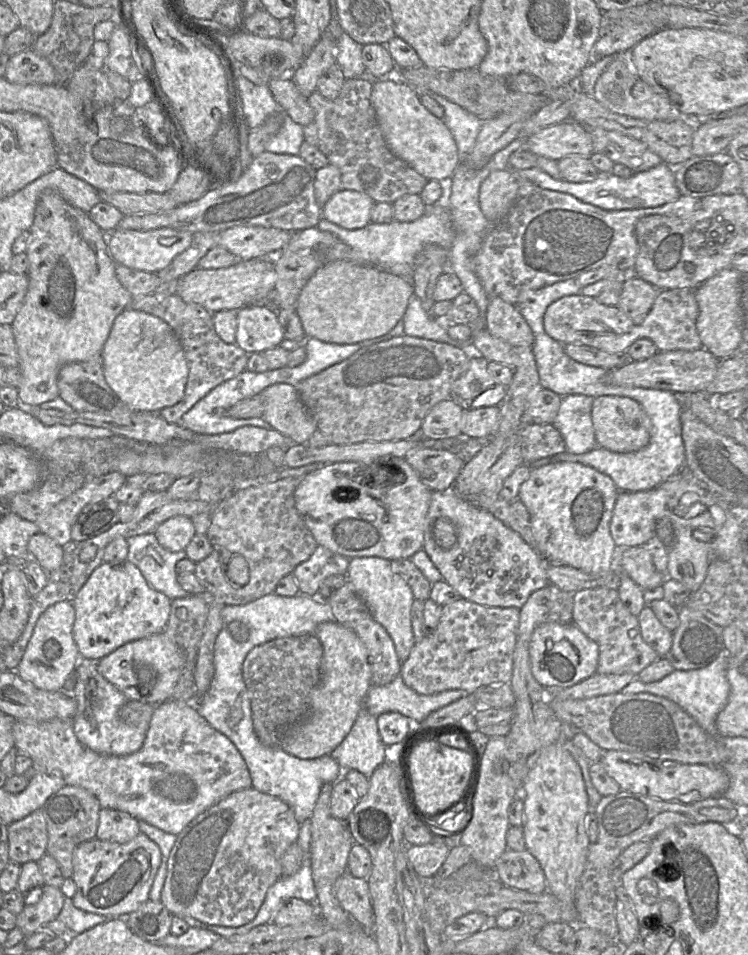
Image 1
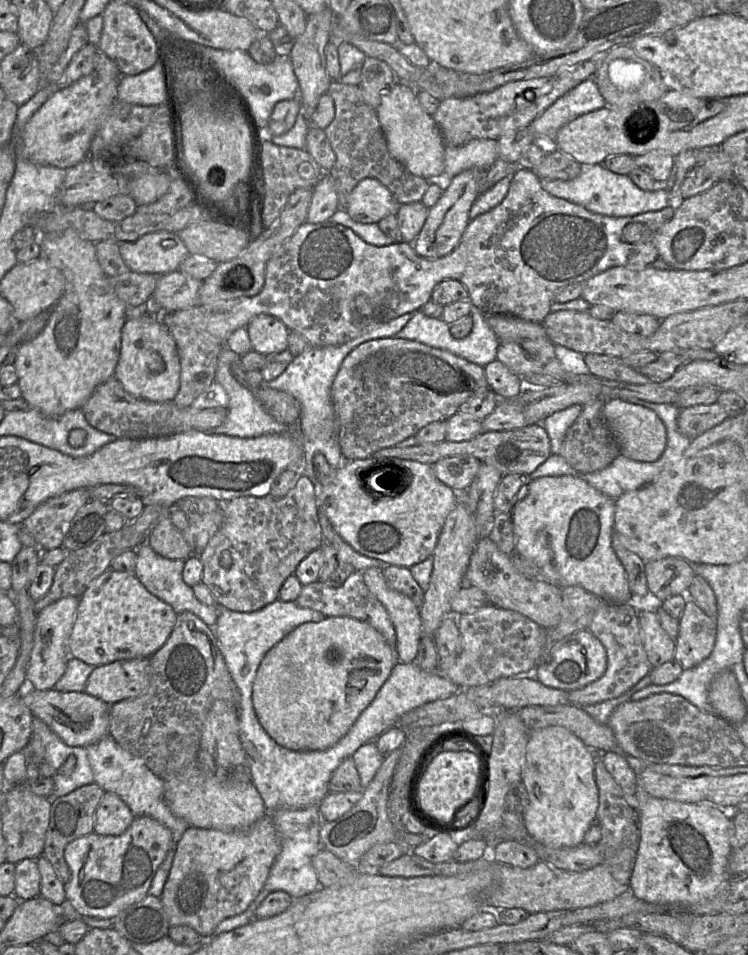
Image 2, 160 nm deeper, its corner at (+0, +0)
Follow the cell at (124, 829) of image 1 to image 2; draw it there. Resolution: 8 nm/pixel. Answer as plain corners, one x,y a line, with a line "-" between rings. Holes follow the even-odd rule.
105,792
95,813
94,832
99,835
121,835
135,815
115,793

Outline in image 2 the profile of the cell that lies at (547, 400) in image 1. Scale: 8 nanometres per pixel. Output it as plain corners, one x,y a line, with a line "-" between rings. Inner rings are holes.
515,399
500,400
494,411
482,422
484,431
507,431
526,427
528,425
522,407

